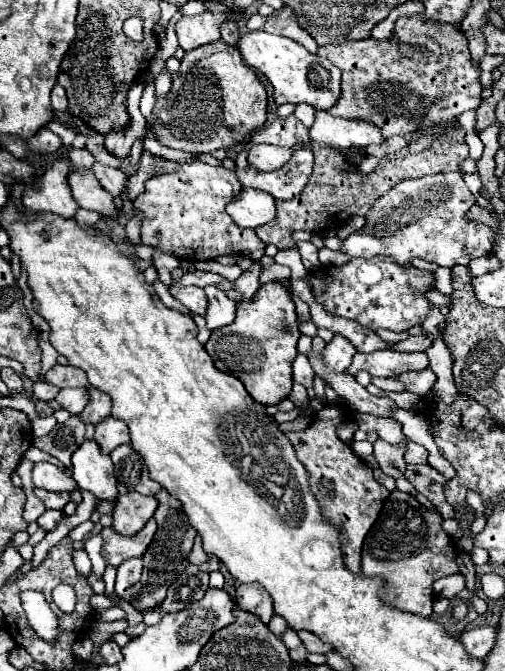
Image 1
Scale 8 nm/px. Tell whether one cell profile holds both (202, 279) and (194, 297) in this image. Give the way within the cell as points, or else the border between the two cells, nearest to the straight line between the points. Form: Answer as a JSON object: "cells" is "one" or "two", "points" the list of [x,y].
{"cells":"two","points":[[173,284],[182,287],[195,285],[205,289]]}

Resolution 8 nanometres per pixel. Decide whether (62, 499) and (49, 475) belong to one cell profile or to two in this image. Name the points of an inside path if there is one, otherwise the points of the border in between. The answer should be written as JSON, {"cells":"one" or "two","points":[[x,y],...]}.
{"cells":"two","points":[[34,488],[40,488],[52,493],[70,493]]}

